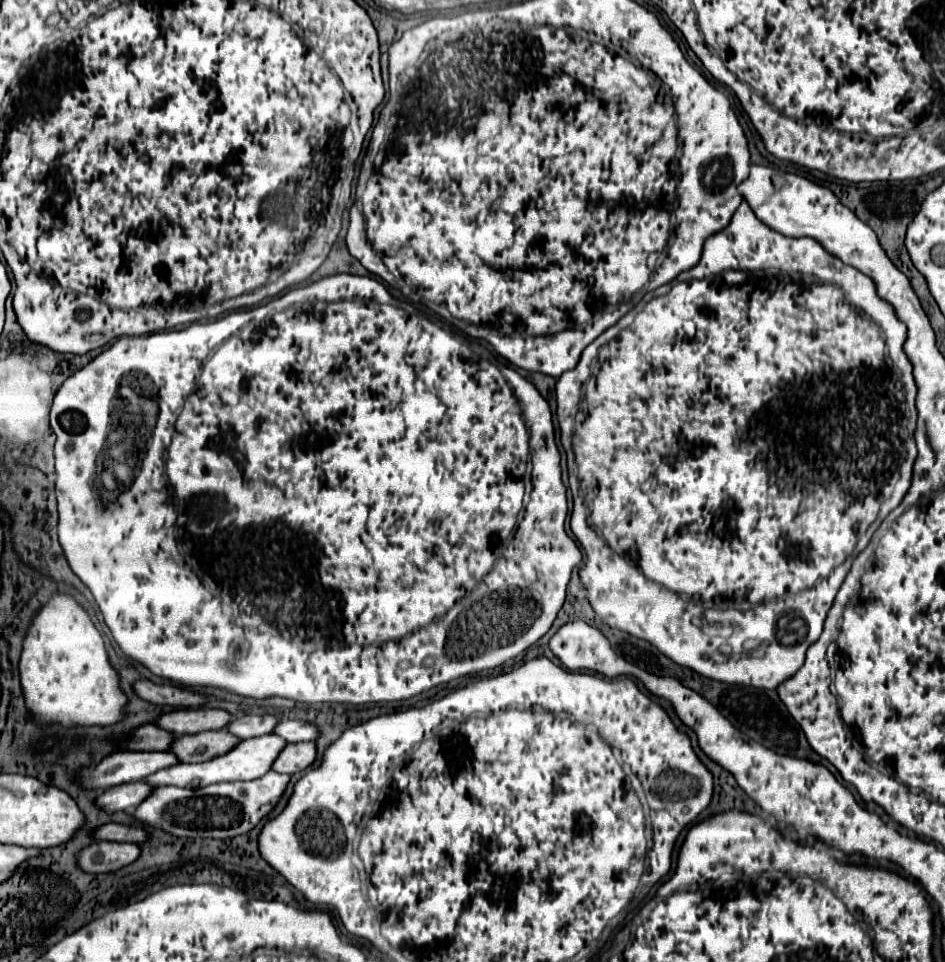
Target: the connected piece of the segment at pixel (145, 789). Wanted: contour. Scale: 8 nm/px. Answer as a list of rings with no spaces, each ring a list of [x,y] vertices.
[[[144,782],[120,784],[120,786],[114,786],[114,788],[98,794],[98,798],[94,798],[94,806],[100,810],[106,810],[106,812],[130,810],[130,808],[136,808],[136,804],[140,804],[140,800],[144,800],[150,792],[152,792],[152,788]]]

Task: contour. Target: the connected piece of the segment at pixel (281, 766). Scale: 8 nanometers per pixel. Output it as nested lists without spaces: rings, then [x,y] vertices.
[[[300,742],[300,744],[286,744],[286,748],[278,754],[276,762],[272,764],[274,772],[280,774],[294,774],[308,768],[316,758],[316,744],[314,742]]]

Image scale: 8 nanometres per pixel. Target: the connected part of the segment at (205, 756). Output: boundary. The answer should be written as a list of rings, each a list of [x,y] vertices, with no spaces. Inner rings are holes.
[[[200,732],[200,734],[190,734],[182,738],[174,738],[174,744],[168,748],[178,762],[204,762],[214,756],[222,756],[232,746],[236,746],[240,738],[232,736],[230,732]]]

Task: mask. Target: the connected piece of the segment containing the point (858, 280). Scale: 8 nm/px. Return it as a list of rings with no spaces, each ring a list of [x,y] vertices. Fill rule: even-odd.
[[[746,200],[738,206],[724,230],[706,238],[698,264],[654,292],[668,294],[654,296],[648,292],[630,314],[620,318],[620,322],[612,328],[604,330],[582,352],[576,370],[565,372],[556,382],[556,414],[562,446],[568,454],[574,446],[578,466],[578,477],[569,478],[569,487],[573,498],[570,528],[586,554],[586,562],[580,569],[580,580],[588,592],[594,612],[610,628],[648,640],[676,664],[712,680],[772,690],[802,668],[806,650],[820,638],[828,610],[838,594],[838,588],[848,576],[856,554],[869,544],[882,521],[902,502],[912,484],[912,464],[916,460],[916,384],[910,372],[902,372],[898,364],[888,358],[888,348],[884,346],[884,340],[888,342],[888,338],[892,338],[892,342],[900,342],[900,354],[904,354],[906,326],[896,318],[896,314],[892,316],[890,304],[880,302],[873,280],[840,262],[836,256],[830,256],[814,238],[788,238],[774,232],[756,218]],[[870,318],[880,326],[882,334]],[[724,626],[728,626],[728,632],[722,634],[720,630]]]

